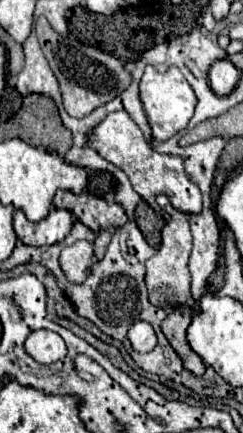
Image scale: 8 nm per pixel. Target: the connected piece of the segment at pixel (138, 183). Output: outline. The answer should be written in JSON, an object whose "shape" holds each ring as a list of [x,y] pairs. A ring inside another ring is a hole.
{"shape":[[[112,112],[108,114],[92,132],[90,148],[94,148],[102,158],[116,164],[126,172],[130,178],[134,190],[150,204],[156,206],[156,196],[164,194],[170,198],[172,206],[184,214],[200,214],[202,212],[202,196],[200,188],[188,178],[184,172],[184,160],[180,156],[170,154],[158,154],[144,138],[142,130],[136,126],[136,122],[126,112]]]}

